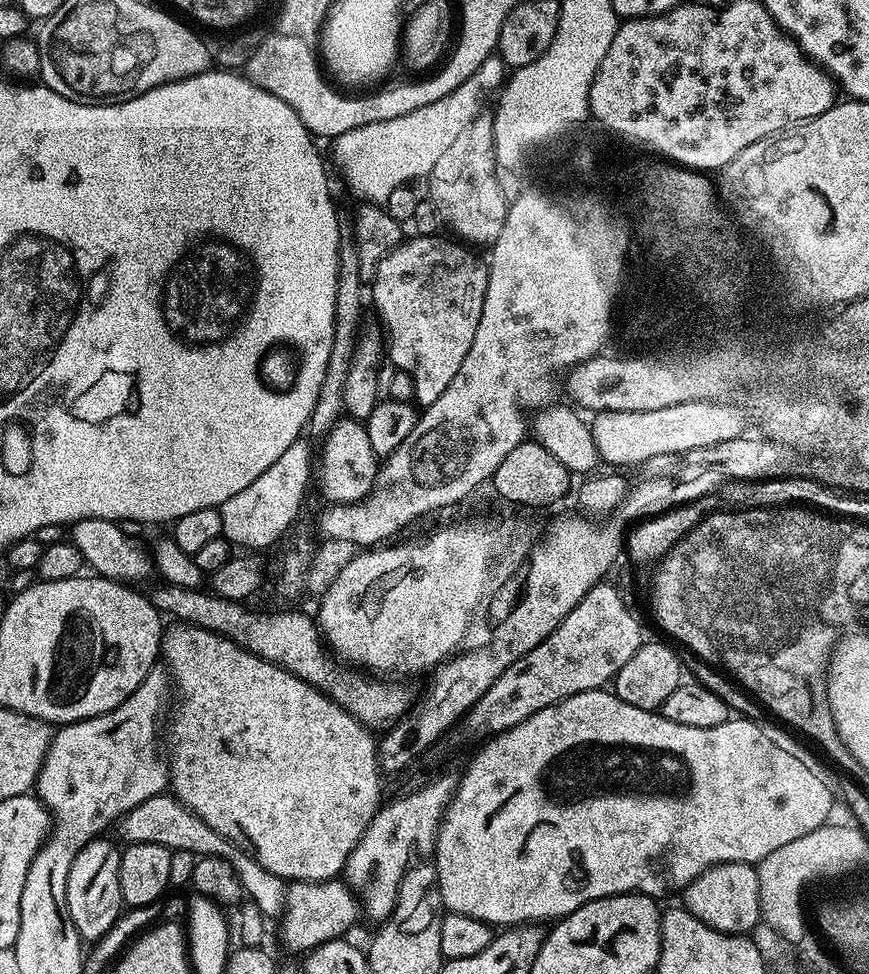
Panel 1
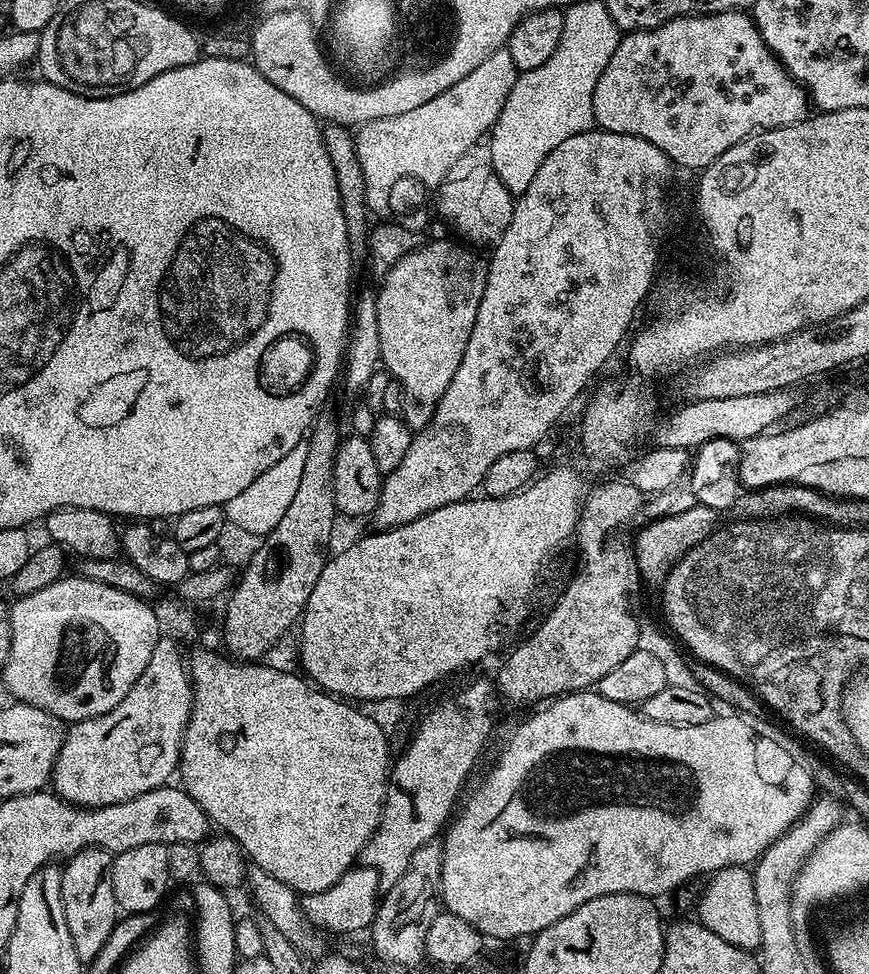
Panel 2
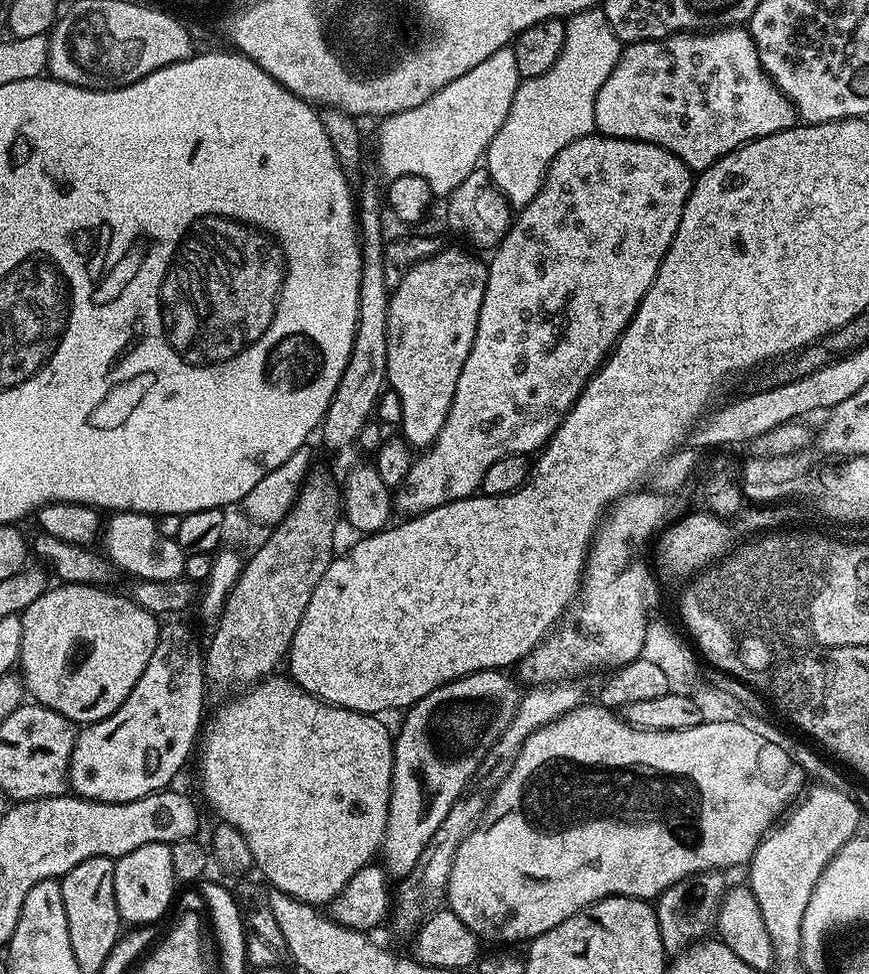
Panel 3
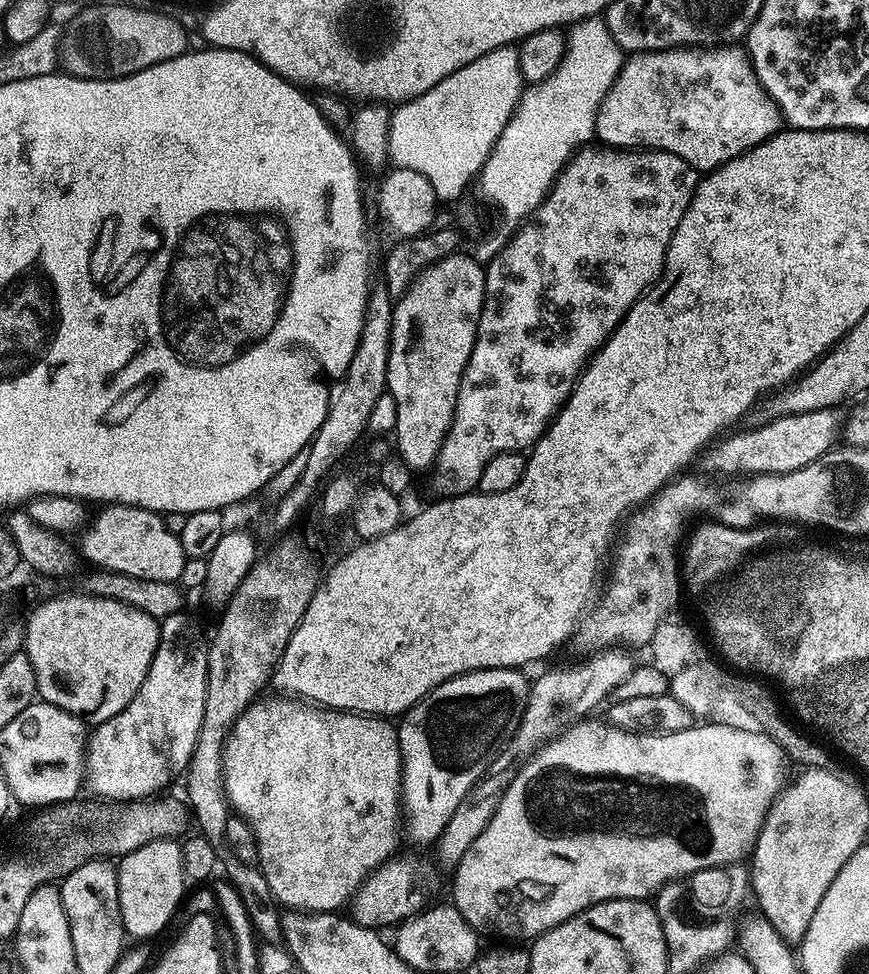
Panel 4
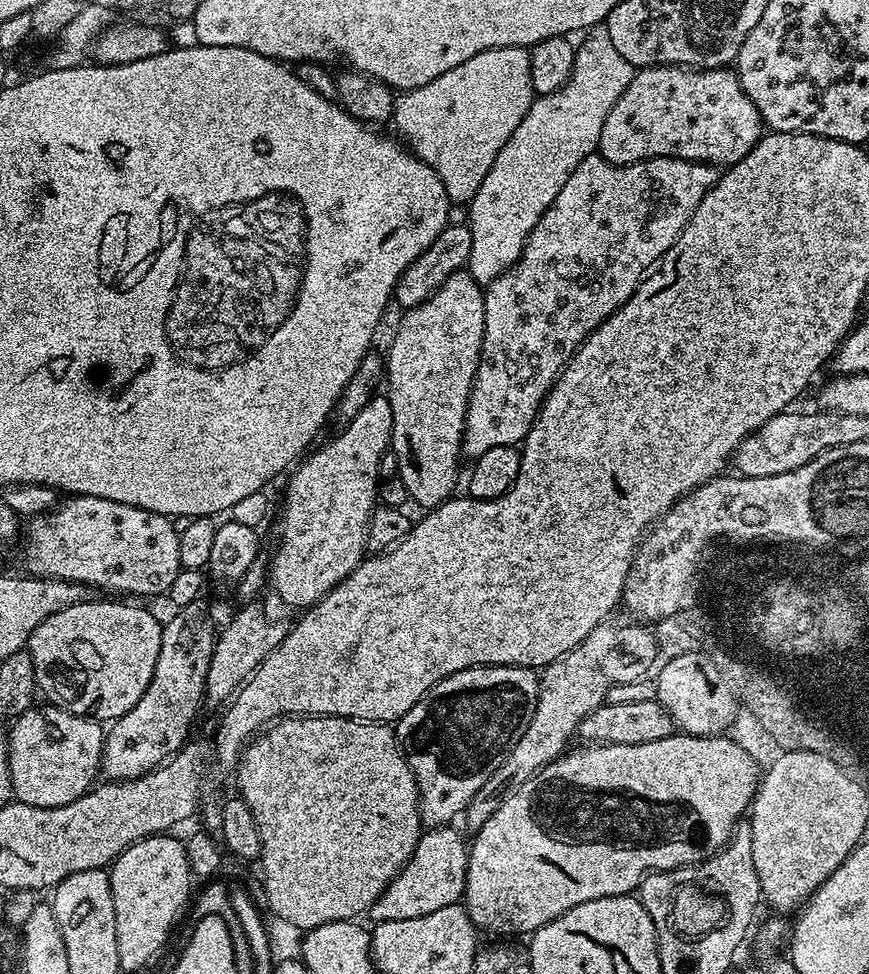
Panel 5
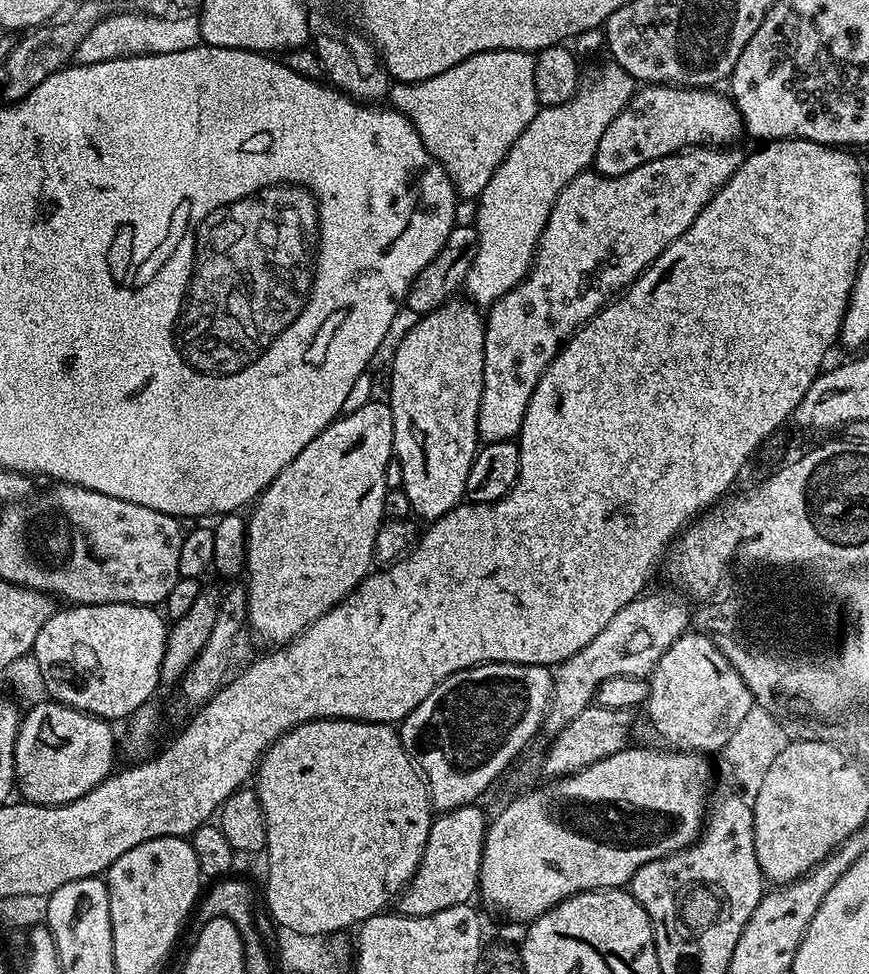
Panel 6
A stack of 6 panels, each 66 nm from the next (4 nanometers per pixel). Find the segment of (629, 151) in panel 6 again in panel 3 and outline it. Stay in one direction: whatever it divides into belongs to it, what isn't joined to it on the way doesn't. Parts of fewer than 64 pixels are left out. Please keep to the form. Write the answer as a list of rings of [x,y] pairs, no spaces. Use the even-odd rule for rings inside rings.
[[[726,26],[721,30],[710,31],[712,32],[706,36],[704,36],[705,34],[677,34],[668,36],[665,40],[647,40],[646,42],[621,47],[618,62],[614,66],[614,70],[610,70],[610,78],[606,78],[606,82],[602,82],[602,86],[596,95],[594,102],[596,132],[601,136],[613,136],[619,140],[641,140],[647,144],[656,144],[659,148],[670,150],[678,158],[682,158],[682,162],[687,164],[689,168],[703,170],[709,168],[718,158],[730,154],[736,148],[750,143],[751,140],[781,132],[783,128],[793,127],[798,120],[796,111],[789,101],[781,95],[776,85],[765,75],[752,41],[752,33],[748,31],[747,27]]]

